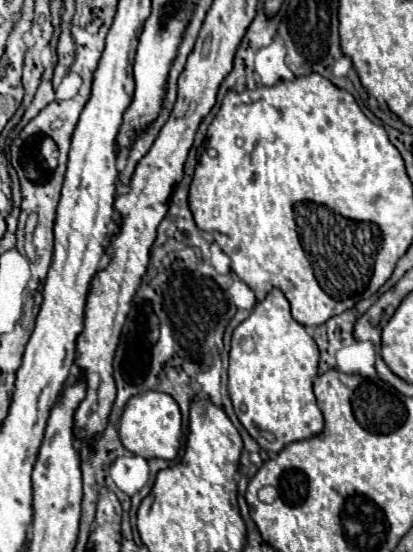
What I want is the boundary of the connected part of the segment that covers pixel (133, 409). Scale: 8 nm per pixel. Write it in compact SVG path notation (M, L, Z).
M146 391L130 397L130 401L124 407L124 413L120 417L120 441L122 445L132 451L134 455L140 455L144 459L160 457L160 459L174 459L178 455L180 447L180 435L182 435L182 415L178 409L178 403L160 391Z

